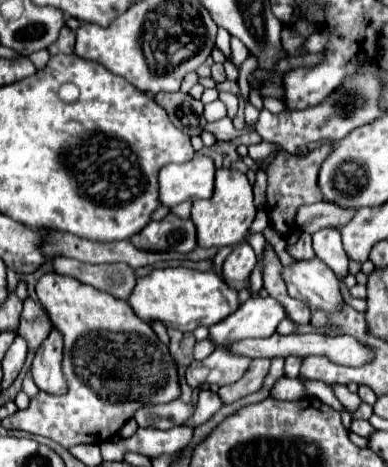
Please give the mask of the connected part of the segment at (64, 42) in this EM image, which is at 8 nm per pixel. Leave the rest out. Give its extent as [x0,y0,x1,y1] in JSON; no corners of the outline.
[49,27,75,55]

